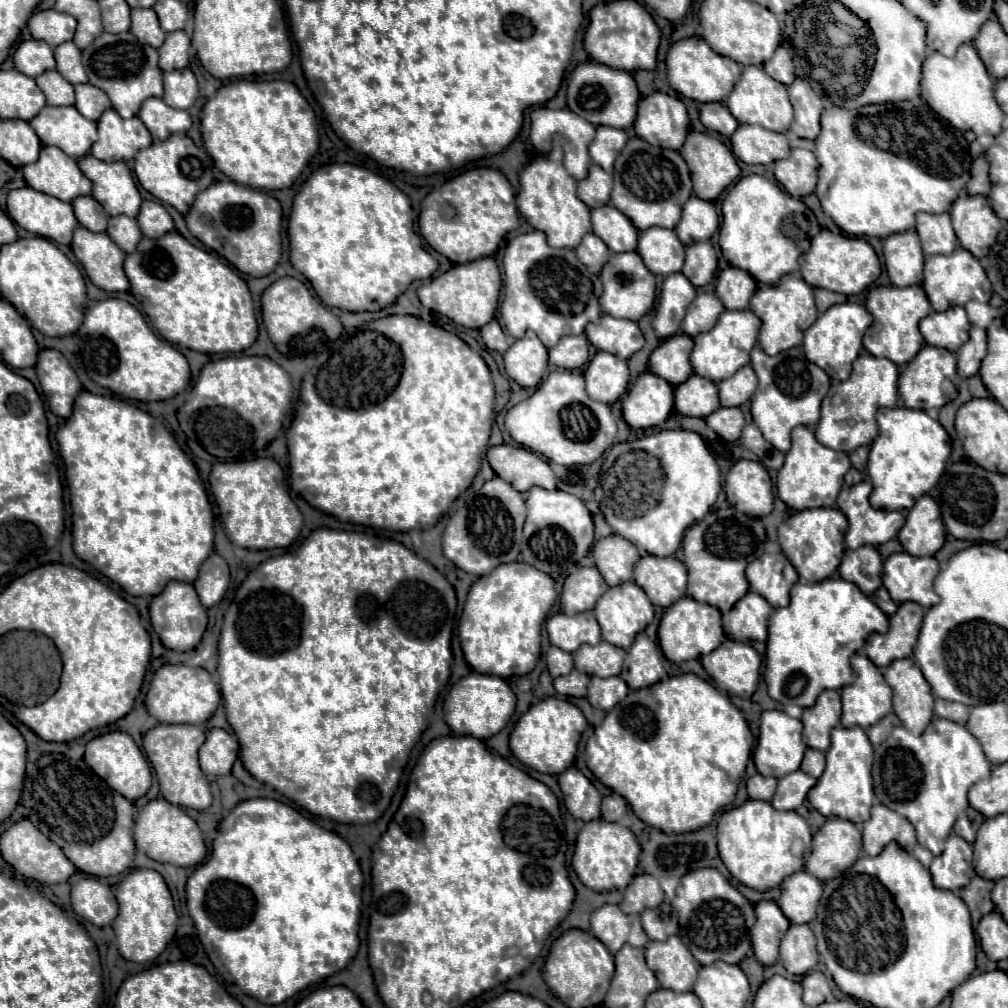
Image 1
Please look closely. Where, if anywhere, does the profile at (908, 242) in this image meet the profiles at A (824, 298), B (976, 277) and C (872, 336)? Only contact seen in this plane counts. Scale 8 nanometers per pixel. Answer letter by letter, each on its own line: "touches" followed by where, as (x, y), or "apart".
A: apart
B: touches (922, 270)
C: touches (905, 286)

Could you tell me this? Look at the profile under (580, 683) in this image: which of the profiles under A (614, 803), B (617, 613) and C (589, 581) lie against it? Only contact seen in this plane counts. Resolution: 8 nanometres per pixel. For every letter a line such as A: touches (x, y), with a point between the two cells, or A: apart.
A: apart
B: apart
C: apart

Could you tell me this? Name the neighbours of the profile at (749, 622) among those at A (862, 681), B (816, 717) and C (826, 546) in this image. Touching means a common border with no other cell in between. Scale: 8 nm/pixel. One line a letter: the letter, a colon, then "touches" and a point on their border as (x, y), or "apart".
A: apart
B: apart
C: apart

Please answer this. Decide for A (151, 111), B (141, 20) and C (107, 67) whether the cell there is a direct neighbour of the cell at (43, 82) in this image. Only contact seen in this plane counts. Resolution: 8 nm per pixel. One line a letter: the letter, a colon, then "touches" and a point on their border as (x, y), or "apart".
A: apart
B: apart
C: apart

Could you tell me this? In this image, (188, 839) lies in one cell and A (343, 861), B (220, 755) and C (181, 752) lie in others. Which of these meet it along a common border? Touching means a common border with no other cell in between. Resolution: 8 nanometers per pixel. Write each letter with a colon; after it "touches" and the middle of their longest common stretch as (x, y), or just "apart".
A: touches (205, 858)
B: apart
C: touches (173, 803)

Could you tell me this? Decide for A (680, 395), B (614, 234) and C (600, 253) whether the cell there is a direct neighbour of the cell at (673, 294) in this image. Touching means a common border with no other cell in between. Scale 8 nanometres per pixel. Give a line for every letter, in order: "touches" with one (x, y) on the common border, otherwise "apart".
A: apart
B: apart
C: apart

